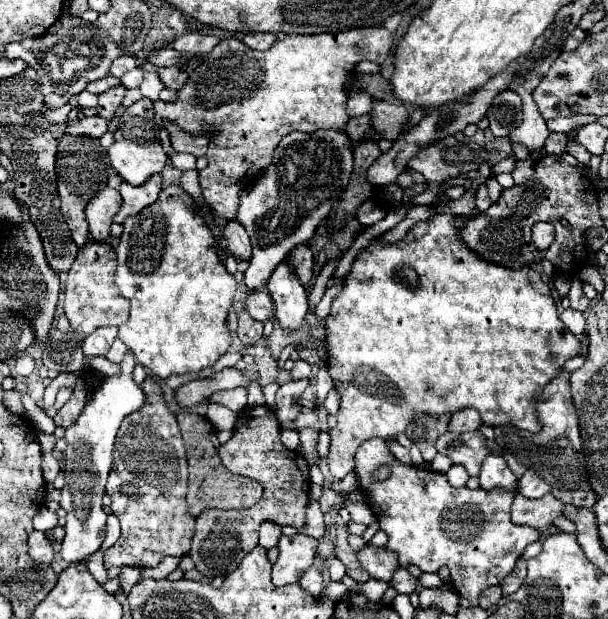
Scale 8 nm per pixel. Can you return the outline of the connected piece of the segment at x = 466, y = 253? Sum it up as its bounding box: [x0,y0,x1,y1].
[326,213,580,479]

